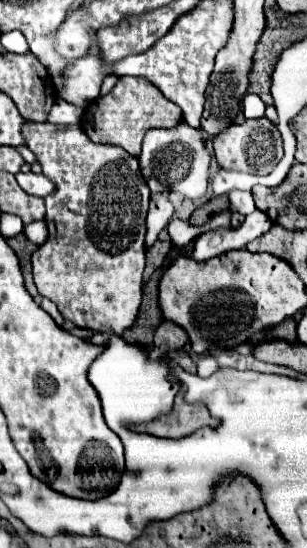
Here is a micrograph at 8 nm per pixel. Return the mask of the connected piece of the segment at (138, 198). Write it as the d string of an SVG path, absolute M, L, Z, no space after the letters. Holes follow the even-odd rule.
M25 121L23 123L23 139L25 139L25 145L33 151L37 163L43 167L43 175L47 179L51 179L55 183L55 191L49 193L45 199L45 207L47 207L47 215L45 215L45 223L49 227L49 237L47 241L37 247L37 251L33 253L33 277L35 277L35 287L37 291L51 299L59 313L67 319L67 321L73 321L77 327L87 327L87 329L93 329L93 331L101 331L101 333L115 333L115 335L121 335L127 327L131 327L135 323L135 317L137 317L137 311L139 311L139 305L141 305L141 285L143 285L143 269L145 269L145 215L147 215L147 205L149 205L149 187L139 171L139 161L137 157L129 155L123 147L111 147L111 145L101 145L101 143L93 143L89 141L89 137L83 133L83 129L79 125L69 125L67 129L59 129L59 125L51 125L49 121L45 123L37 123L37 121ZM111 189L125 189L125 197L121 199L119 193L123 191L113 191L117 195L113 195L111 199Z

